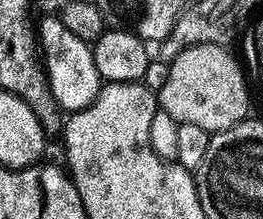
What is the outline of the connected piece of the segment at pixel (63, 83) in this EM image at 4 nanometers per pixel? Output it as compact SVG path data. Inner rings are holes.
M61 16L46 17L36 25L36 45L40 50L40 64L46 74L46 81L54 96L54 102L66 111L83 109L96 99L100 78L96 71L93 48L87 42L76 39L68 27L64 27Z

